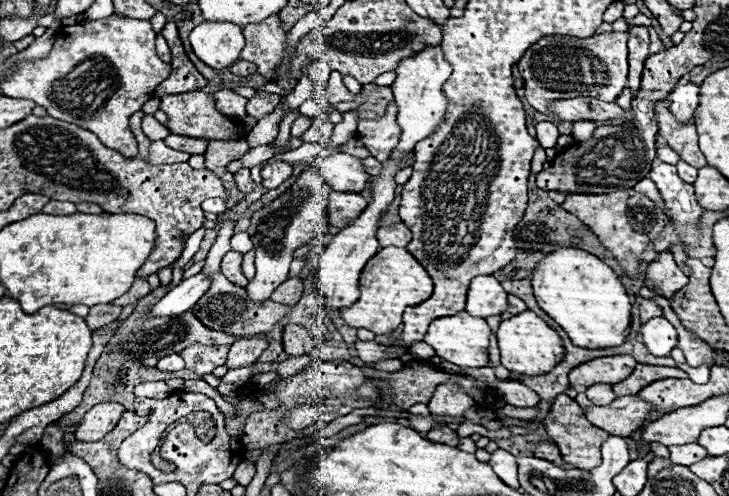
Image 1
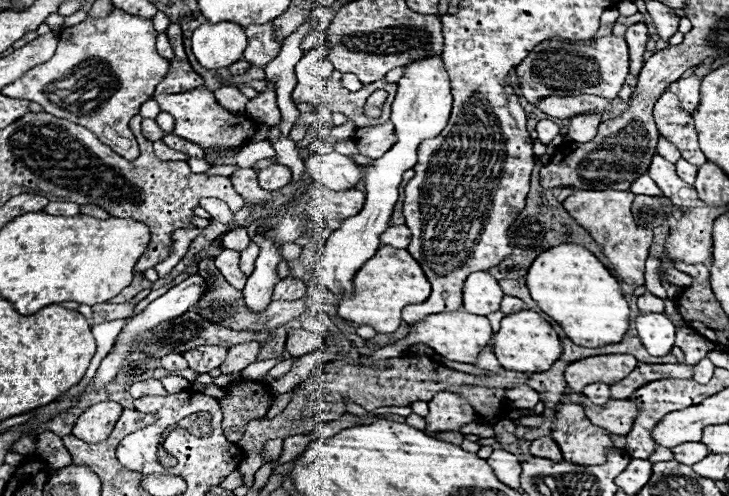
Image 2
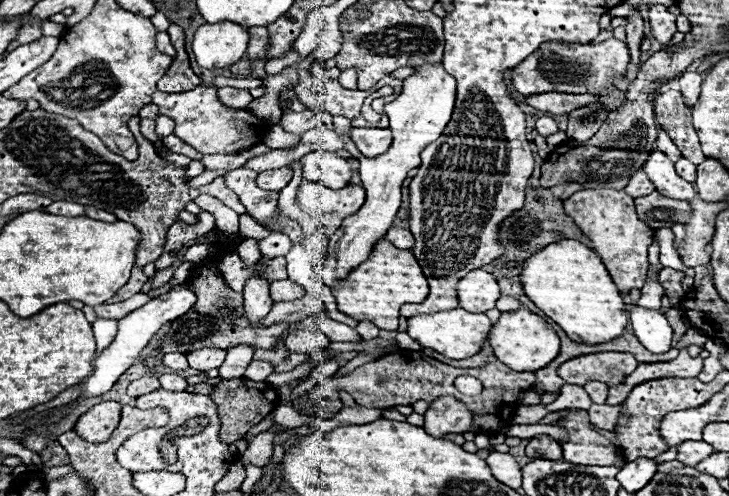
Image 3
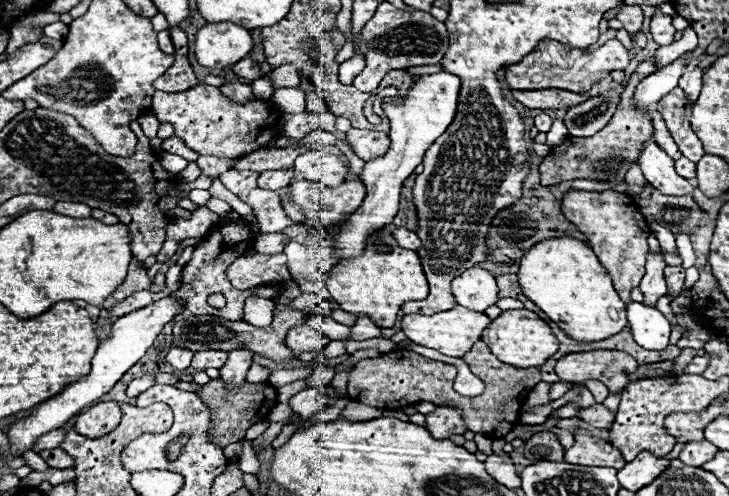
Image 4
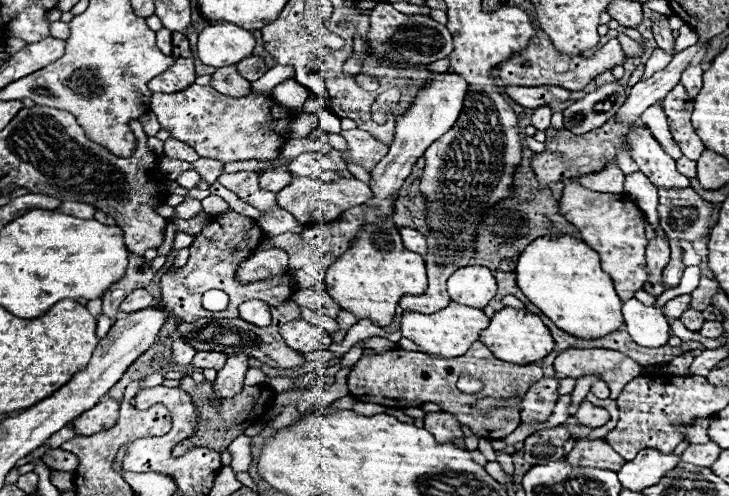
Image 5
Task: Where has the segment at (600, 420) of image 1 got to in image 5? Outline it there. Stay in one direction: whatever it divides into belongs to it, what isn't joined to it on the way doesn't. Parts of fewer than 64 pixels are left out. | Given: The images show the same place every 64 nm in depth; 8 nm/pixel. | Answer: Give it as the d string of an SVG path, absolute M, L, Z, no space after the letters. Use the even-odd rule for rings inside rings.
M586 400L580 404L580 408L578 408L578 412L576 412L574 416L578 418L580 424L584 424L584 426L588 426L588 428L600 428L600 426L604 426L604 424L610 420L608 410L598 408L598 406L592 406L592 404L586 402Z

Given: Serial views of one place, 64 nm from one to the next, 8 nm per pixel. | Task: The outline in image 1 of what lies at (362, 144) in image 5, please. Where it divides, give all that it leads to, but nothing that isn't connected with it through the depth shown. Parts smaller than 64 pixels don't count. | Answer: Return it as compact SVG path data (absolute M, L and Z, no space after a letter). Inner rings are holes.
M388 102L386 114L378 120L358 120L358 138L378 162L386 162L400 142L400 126L396 122L396 104Z

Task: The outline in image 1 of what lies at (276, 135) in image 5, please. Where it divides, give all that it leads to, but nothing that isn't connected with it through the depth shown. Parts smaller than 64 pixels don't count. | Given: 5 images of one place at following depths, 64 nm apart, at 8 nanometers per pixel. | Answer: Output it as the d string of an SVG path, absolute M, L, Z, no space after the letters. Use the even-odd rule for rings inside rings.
M194 90L184 94L168 94L160 100L160 110L168 116L168 130L178 136L206 136L208 140L234 140L242 136L242 128L236 120L220 114L214 108L212 94Z

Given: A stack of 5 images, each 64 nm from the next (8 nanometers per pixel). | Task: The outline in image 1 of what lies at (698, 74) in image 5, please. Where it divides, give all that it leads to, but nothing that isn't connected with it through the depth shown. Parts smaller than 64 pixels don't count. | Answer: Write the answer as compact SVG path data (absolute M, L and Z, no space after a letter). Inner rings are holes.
M684 82L674 88L674 92L668 96L670 100L670 110L676 120L682 124L690 122L698 104L698 86L692 82Z

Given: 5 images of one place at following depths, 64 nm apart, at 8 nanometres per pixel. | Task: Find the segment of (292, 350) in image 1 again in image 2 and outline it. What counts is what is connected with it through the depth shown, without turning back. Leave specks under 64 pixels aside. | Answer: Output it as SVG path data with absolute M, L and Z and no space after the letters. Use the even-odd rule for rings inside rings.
M290 330L288 338L286 338L286 352L290 352L290 356L304 356L304 354L312 354L322 346L322 338L314 332L308 330Z

